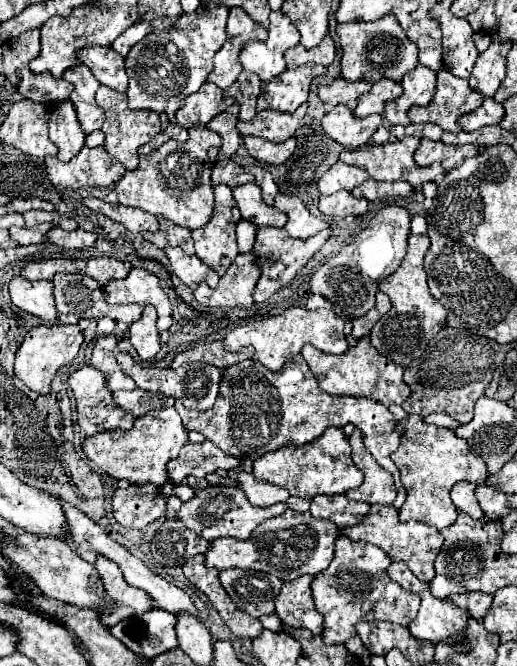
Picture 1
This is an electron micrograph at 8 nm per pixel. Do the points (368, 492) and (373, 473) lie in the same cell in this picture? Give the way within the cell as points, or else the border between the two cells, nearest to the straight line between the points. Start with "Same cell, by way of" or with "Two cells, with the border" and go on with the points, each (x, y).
Same cell, by way of (371, 483)

